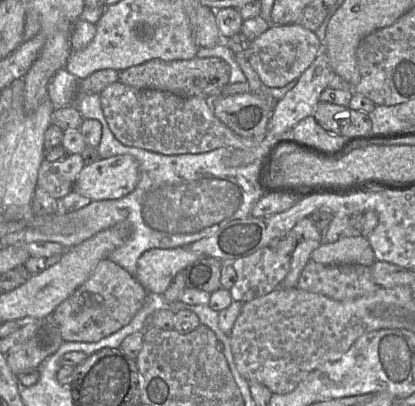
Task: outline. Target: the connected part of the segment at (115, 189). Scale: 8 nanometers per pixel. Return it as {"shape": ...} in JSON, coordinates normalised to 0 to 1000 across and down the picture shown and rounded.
{"shape":[[[311,379],[280,382],[202,409],[176,470],[219,495],[280,493],[313,478],[333,446],[330,394]]]}

